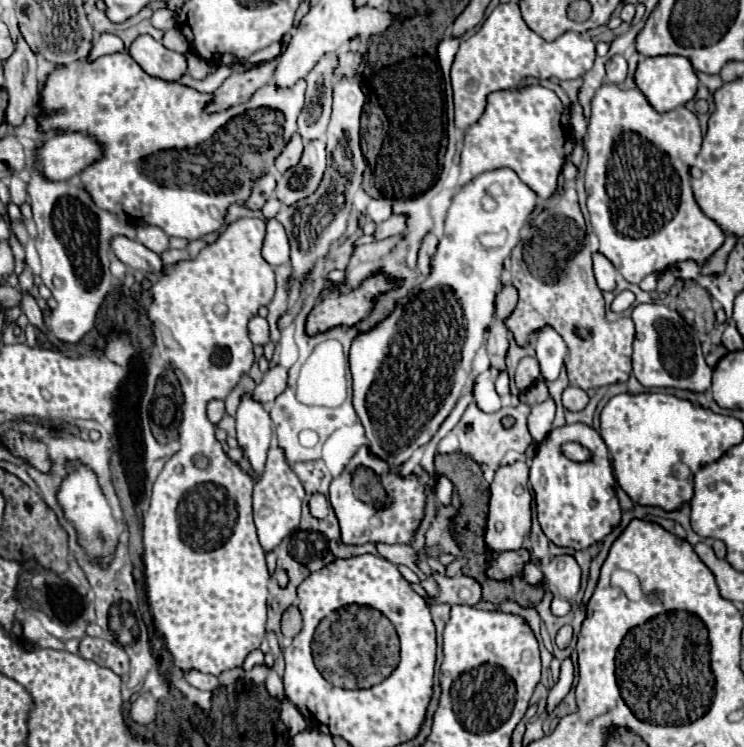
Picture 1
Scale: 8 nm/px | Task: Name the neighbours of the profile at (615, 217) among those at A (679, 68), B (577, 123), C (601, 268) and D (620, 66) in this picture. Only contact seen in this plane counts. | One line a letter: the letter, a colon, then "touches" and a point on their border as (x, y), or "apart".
A: touches (652, 105)
B: touches (587, 130)
C: touches (607, 258)
D: touches (614, 83)

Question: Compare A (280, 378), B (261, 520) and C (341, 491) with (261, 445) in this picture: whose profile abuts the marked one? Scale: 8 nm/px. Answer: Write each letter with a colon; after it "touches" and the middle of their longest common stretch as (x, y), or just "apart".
A: touches (257, 401)
B: touches (264, 464)
C: apart

